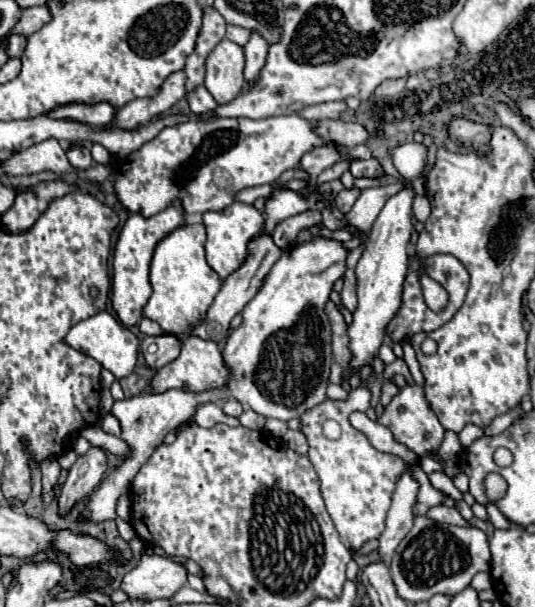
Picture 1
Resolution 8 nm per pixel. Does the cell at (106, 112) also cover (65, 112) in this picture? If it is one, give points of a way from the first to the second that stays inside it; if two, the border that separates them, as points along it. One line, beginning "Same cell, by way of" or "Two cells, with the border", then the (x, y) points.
Same cell, by way of (87, 113)

